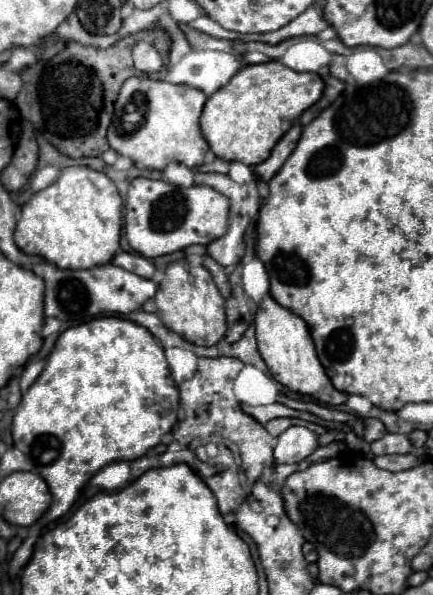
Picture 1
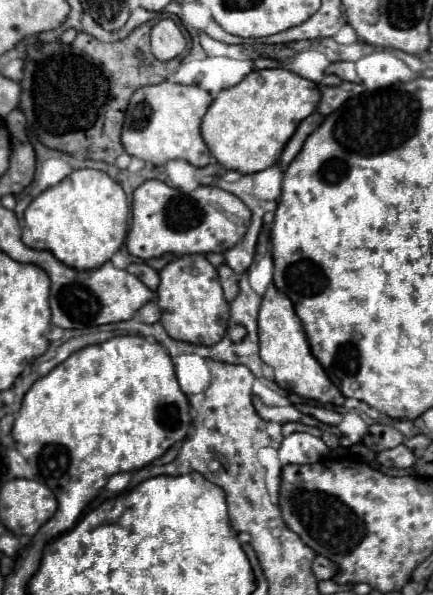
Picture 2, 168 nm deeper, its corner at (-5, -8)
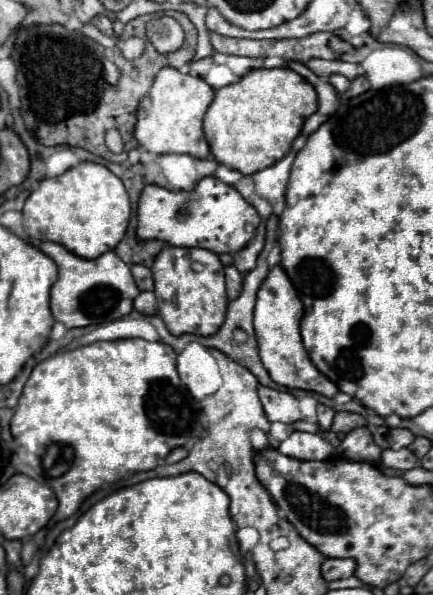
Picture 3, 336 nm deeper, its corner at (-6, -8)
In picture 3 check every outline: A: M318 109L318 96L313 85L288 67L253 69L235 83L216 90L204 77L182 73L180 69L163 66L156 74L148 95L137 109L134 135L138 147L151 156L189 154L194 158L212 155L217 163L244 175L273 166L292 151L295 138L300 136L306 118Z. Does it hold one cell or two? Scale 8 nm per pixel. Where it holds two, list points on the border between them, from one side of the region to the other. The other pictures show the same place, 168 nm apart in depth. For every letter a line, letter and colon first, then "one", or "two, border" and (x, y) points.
A: two, border (215, 91), (202, 117), (201, 124), (210, 154)

